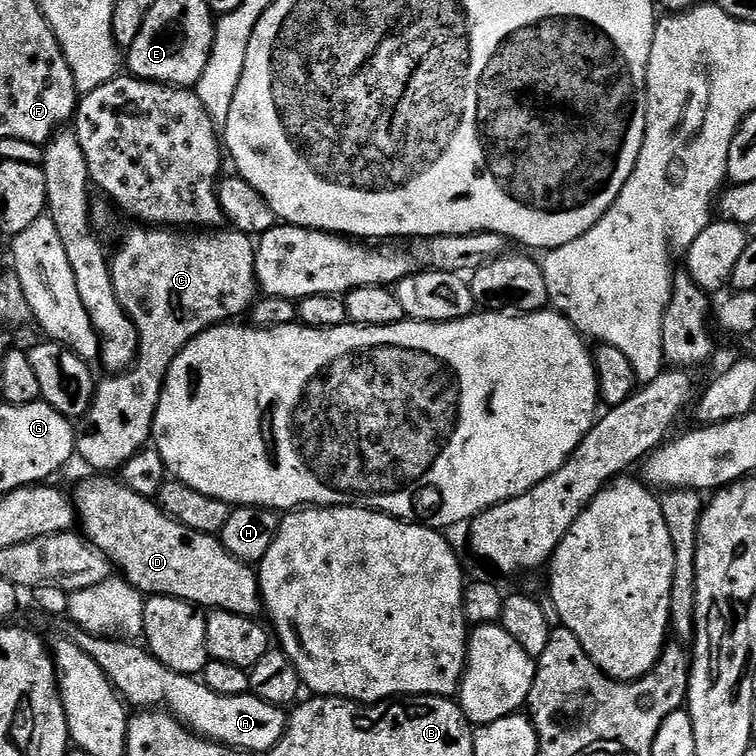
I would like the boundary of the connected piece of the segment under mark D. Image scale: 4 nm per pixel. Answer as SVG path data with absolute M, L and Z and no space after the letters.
M92 474L76 488L74 511L79 531L85 540L102 550L113 569L122 571L123 579L148 596L173 596L196 605L201 610L221 608L234 614L259 617L262 612L260 577L249 565L234 558L214 536L190 530L160 509L155 499L134 494L119 479L108 474Z

